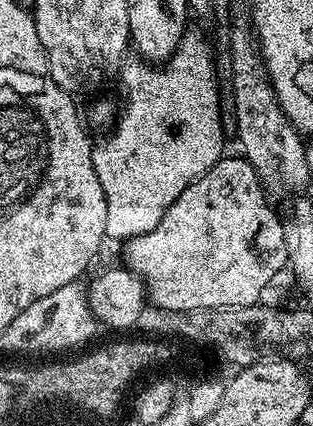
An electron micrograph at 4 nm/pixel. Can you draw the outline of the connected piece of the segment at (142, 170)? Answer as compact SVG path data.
M193 30L186 31L179 46L172 56L164 61L162 72L150 66L141 58L130 59L124 65L123 76L126 76L135 87L125 96L125 109L120 109L112 129L113 136L98 143L93 150L95 174L99 174L99 186L107 198L106 237L110 241L123 242L131 236L145 234L159 226L163 214L215 162L219 162L225 148L225 128L221 125L221 96L217 93L215 83L214 59L205 46L205 40Z

